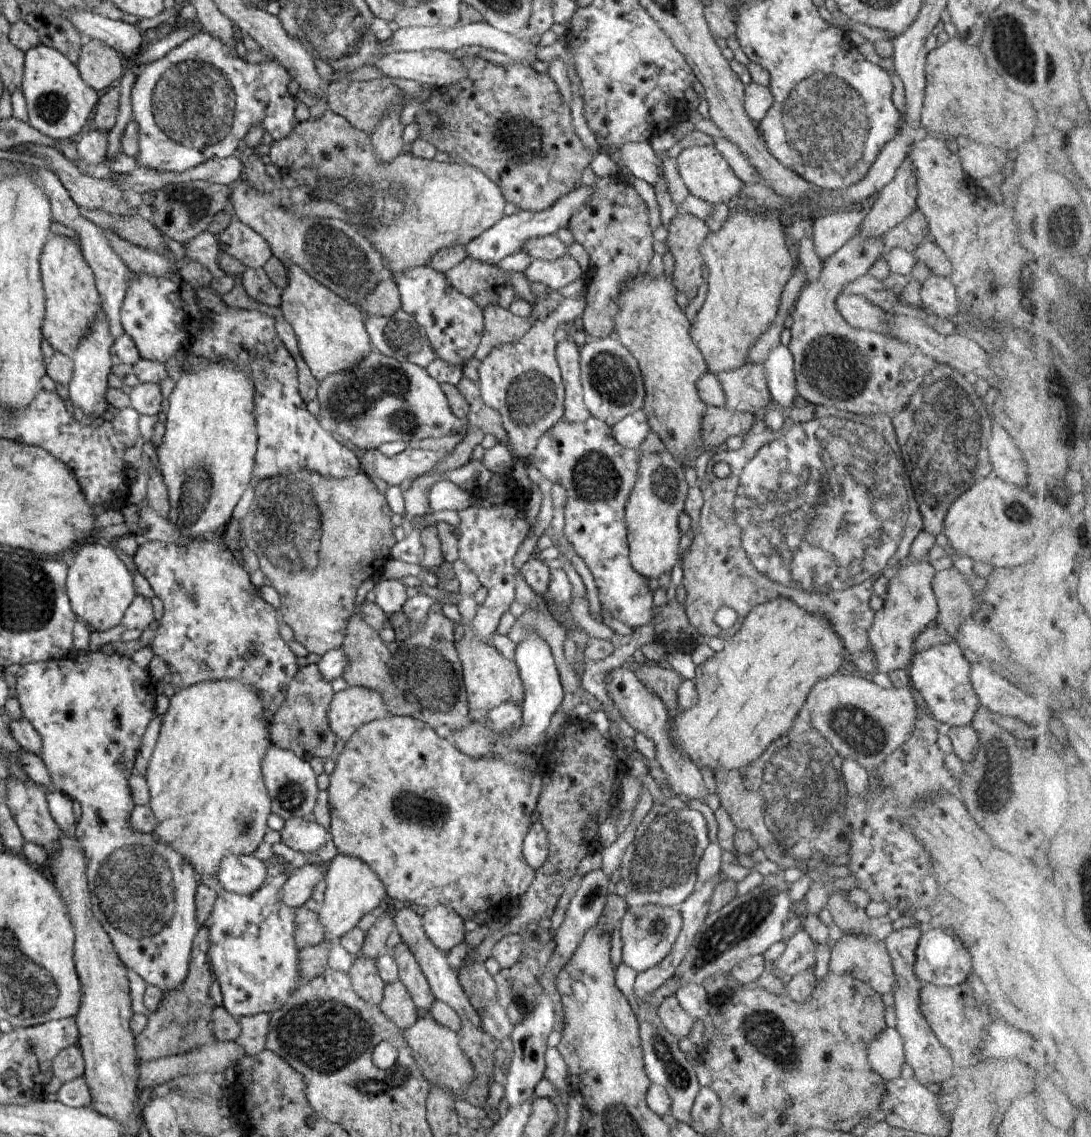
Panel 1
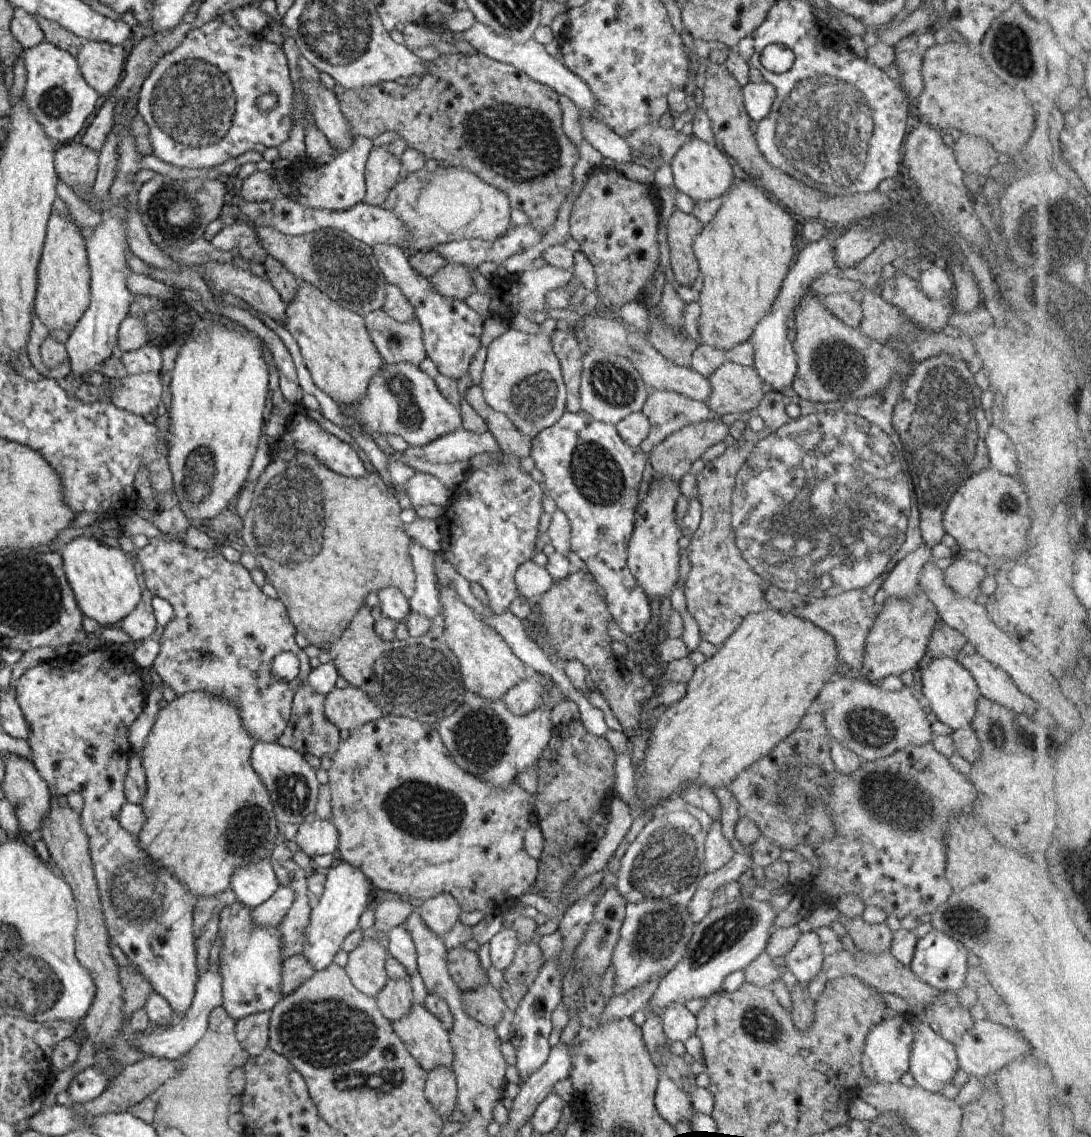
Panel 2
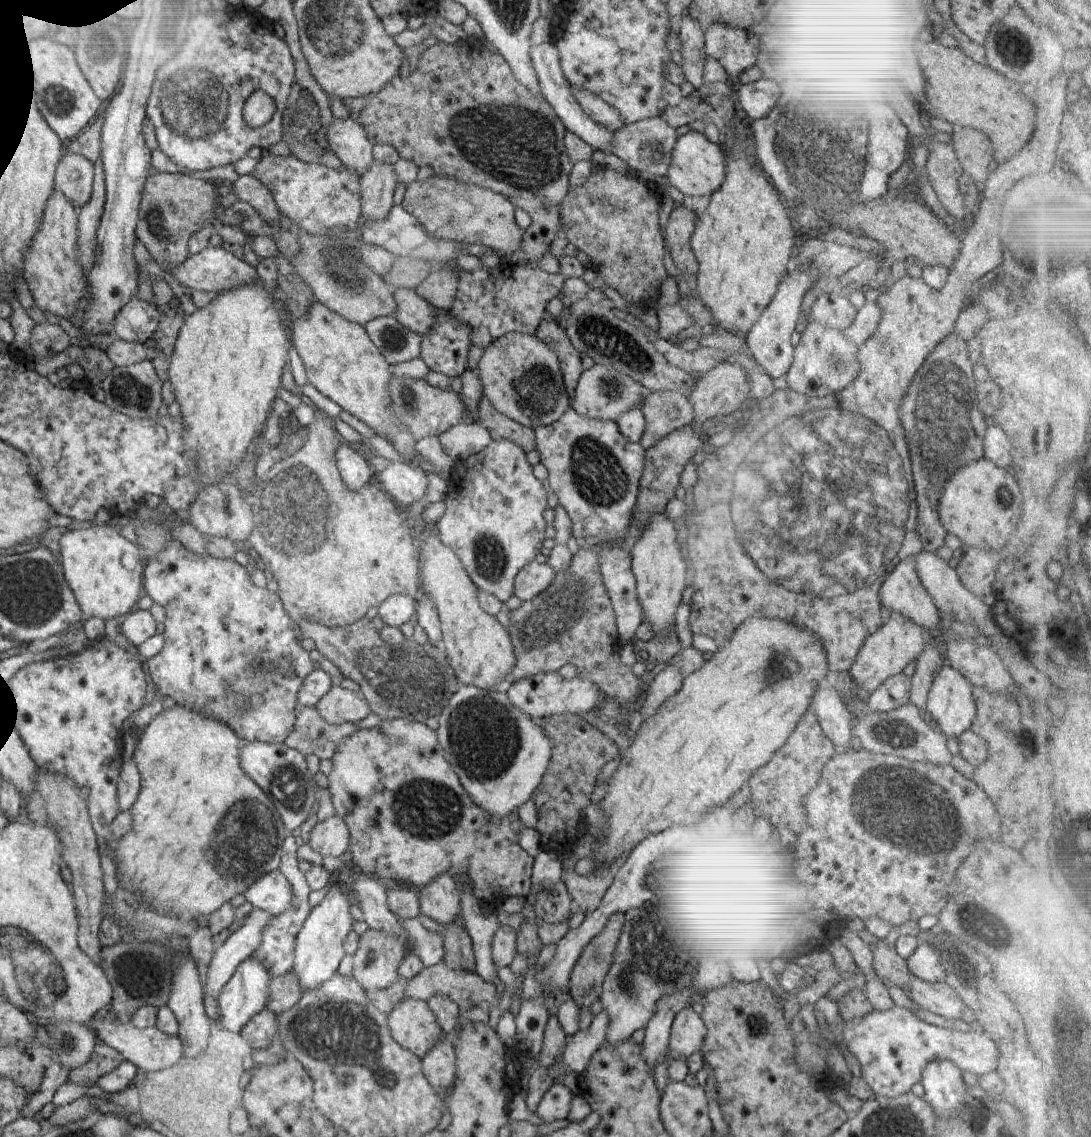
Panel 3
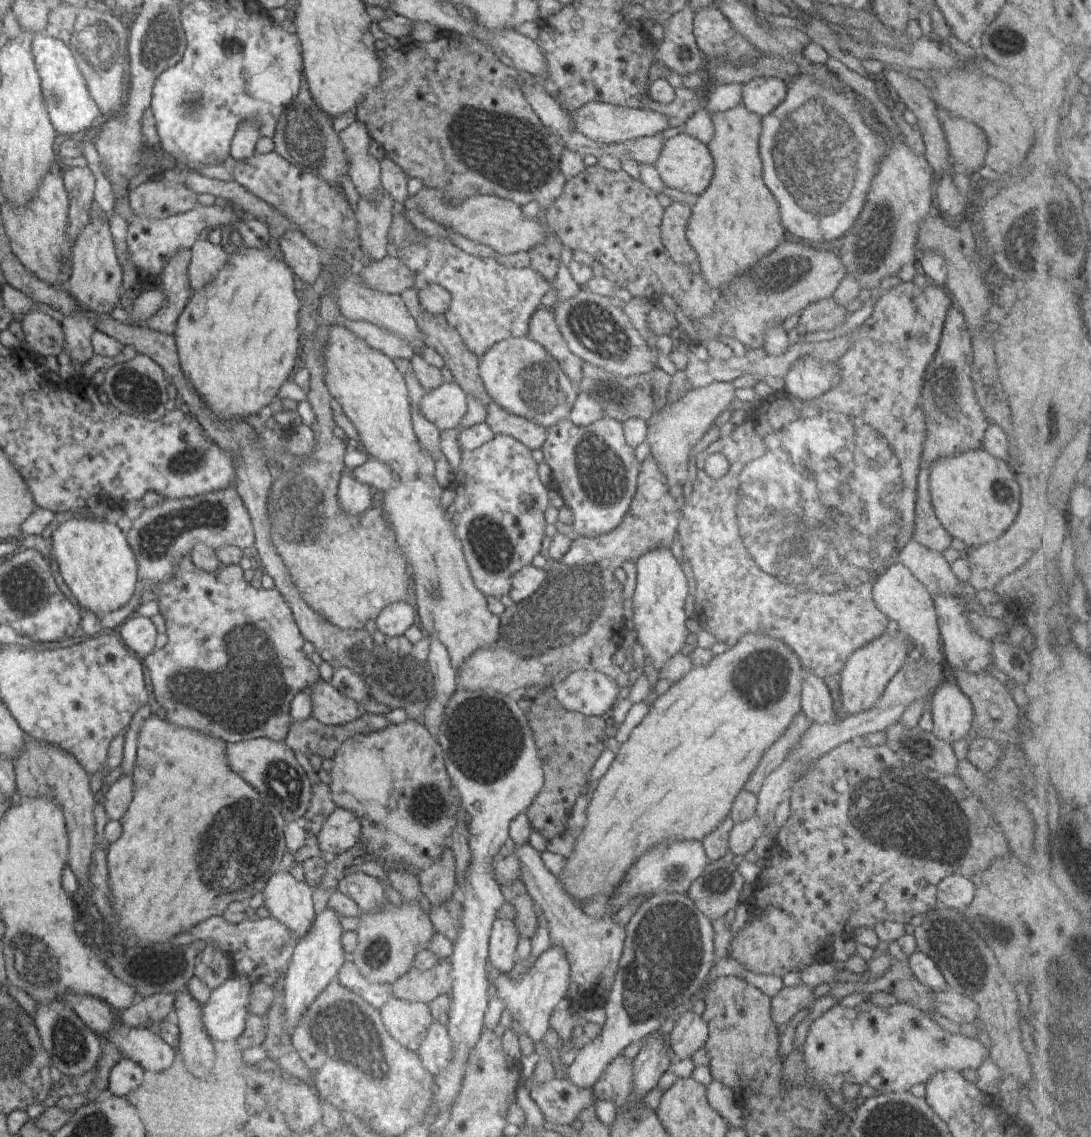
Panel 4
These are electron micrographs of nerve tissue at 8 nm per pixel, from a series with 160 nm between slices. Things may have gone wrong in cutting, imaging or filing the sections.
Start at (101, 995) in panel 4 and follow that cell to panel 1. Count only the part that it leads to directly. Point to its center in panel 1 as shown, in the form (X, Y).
(23, 940)

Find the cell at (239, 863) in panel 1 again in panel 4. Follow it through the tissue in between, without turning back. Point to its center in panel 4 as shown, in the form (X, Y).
(292, 902)

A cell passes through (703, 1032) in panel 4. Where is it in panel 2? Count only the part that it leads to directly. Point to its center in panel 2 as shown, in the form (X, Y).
(679, 1025)

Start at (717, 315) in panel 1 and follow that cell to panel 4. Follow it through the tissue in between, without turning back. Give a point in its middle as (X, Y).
(736, 222)

